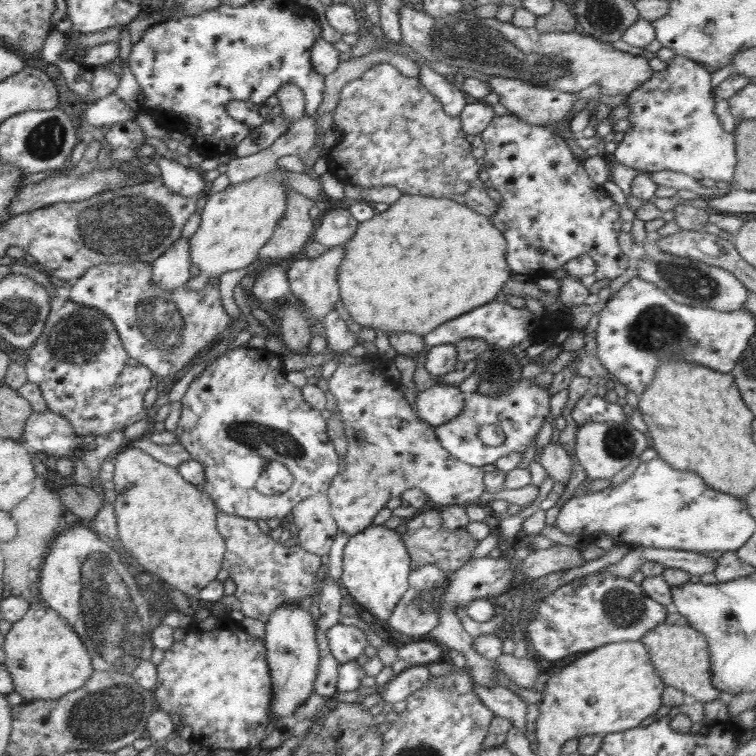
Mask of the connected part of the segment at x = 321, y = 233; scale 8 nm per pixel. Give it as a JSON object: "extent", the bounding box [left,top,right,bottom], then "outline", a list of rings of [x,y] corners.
{"extent":[314,208,358,249],"outline":[[[327,208],[316,222],[314,240],[320,242],[326,249],[334,248],[339,244],[350,241],[356,232],[358,224],[349,210]]]}

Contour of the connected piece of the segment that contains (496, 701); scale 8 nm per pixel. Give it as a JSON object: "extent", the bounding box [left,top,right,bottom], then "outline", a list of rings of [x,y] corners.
{"extent":[474,683,529,734],"outline":[[[474,683],[474,693],[496,717],[507,718],[520,732],[528,734],[529,731],[526,730],[526,709],[528,704],[516,696],[514,692],[504,686],[484,688],[484,686]]]}

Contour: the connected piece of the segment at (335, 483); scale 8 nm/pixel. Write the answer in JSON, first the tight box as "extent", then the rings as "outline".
{"extent":[327,363,485,535],"outline":[[[340,363],[327,380],[334,395],[348,442],[346,467],[332,479],[327,495],[331,515],[345,535],[362,532],[386,506],[390,498],[405,490],[420,488],[436,507],[466,506],[485,491],[482,467],[472,466],[452,456],[437,439],[435,428],[414,414],[410,402],[396,392],[396,385],[382,376],[384,364]]]}

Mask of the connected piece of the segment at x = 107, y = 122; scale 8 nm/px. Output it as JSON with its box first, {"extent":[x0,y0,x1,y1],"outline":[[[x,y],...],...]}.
{"extent":[84,92,138,131],"outline":[[[112,92],[108,96],[99,98],[99,100],[87,101],[84,113],[89,126],[95,126],[104,131],[113,124],[136,118],[138,111],[132,109]]]}

